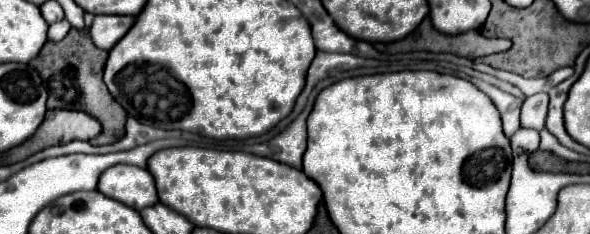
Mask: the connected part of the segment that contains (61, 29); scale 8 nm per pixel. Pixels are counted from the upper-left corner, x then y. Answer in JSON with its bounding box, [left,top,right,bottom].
[49,20,71,42]

